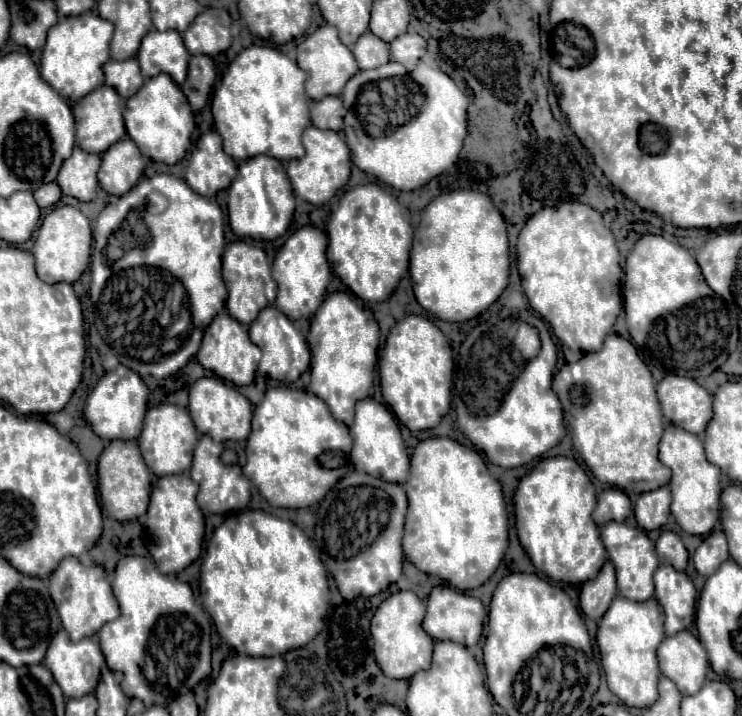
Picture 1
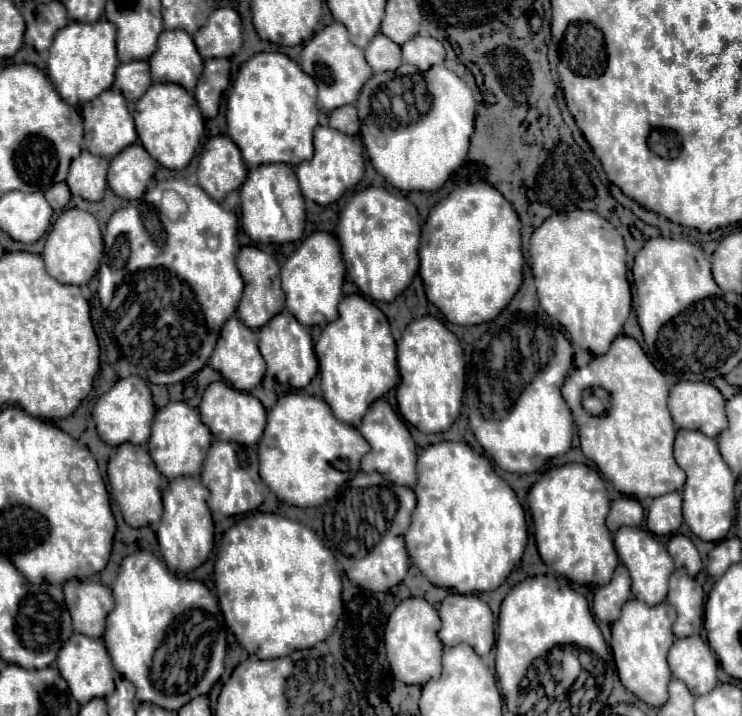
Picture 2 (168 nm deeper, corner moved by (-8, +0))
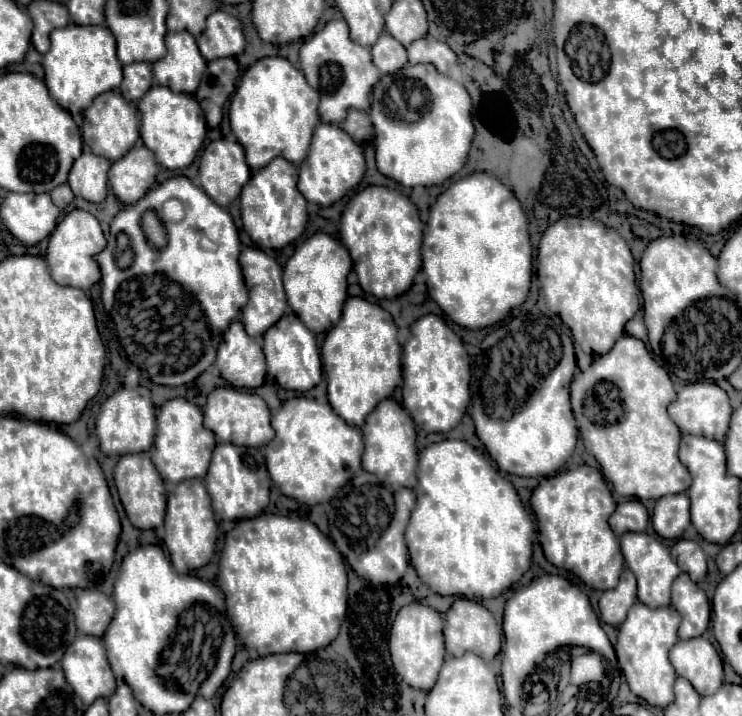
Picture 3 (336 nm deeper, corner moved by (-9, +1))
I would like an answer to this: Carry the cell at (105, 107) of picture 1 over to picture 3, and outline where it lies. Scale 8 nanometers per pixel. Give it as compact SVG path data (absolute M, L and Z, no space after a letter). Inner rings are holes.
M103 92L99 94L93 104L85 110L83 122L83 142L91 148L93 154L105 156L107 160L119 160L127 150L135 146L139 140L139 118L135 104L127 102L119 92Z

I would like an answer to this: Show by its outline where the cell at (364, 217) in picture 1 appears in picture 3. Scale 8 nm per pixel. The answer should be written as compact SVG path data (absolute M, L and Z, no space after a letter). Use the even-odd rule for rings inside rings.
M367 186L357 192L343 210L339 238L353 258L361 288L375 298L395 298L403 294L421 268L423 222L417 206L397 190Z

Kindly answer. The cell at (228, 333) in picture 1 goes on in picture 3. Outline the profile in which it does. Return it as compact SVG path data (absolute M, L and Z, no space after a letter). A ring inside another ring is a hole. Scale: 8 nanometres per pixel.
M239 320L231 322L215 360L221 376L235 388L259 388L265 380L265 356L259 338L251 338Z

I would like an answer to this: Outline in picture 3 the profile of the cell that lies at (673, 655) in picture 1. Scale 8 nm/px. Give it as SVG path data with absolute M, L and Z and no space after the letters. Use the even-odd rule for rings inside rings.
M707 638L679 640L671 648L669 658L677 676L687 678L701 696L719 690L723 682L723 662Z

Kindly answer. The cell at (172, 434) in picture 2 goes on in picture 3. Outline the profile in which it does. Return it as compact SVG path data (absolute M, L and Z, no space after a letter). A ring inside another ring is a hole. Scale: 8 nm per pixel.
M185 398L167 400L157 412L157 436L151 448L151 460L155 468L173 484L189 478L203 478L215 448L215 436L203 426L203 412L199 406L187 402Z

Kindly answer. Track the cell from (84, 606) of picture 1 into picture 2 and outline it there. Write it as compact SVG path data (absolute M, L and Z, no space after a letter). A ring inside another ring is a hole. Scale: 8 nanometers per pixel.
M72 579L64 583L66 607L72 615L74 631L90 637L102 637L106 627L106 615L114 609L114 597L110 589L96 581Z

